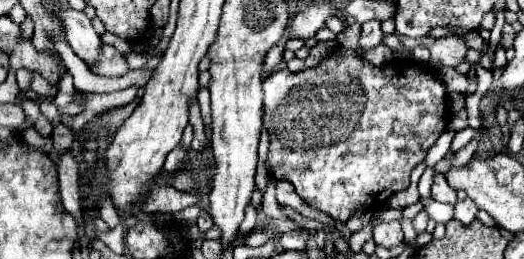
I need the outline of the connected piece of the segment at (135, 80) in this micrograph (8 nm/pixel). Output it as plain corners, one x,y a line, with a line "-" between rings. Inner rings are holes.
55,40
55,52
59,54
61,62
67,66
69,74
73,74
75,78
75,88
81,92
117,92
117,90
125,90
133,84
137,86
145,86
151,72
139,68
139,70
131,70
119,78
105,78
105,76
97,76
93,74
87,64
71,50
71,46
65,40

